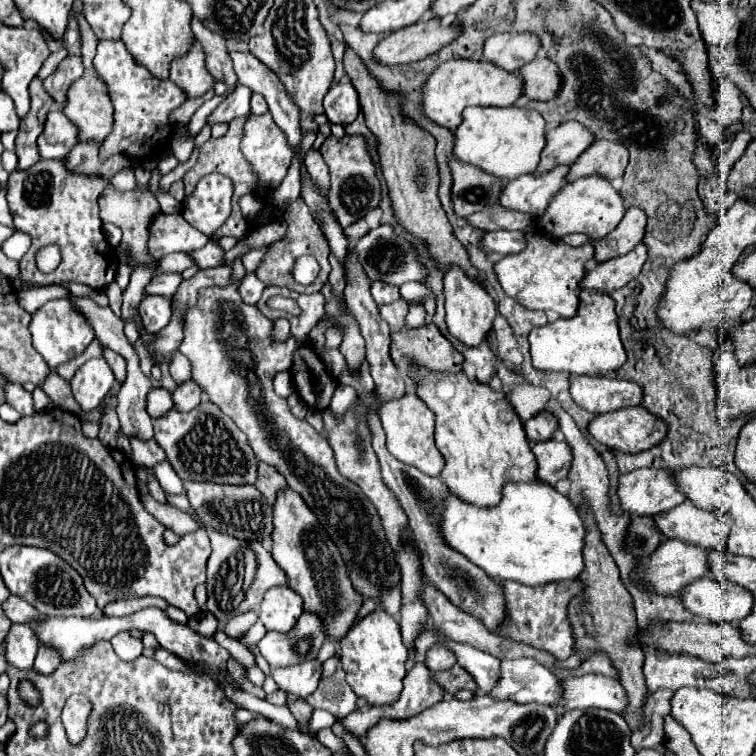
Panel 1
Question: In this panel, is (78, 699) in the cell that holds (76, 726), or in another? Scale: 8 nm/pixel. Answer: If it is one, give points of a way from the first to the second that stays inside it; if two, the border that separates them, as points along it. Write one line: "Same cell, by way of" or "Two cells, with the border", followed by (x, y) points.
Same cell, by way of (76, 713)

